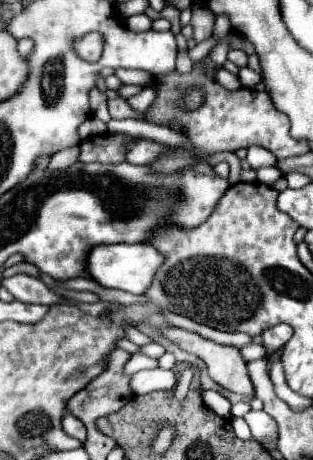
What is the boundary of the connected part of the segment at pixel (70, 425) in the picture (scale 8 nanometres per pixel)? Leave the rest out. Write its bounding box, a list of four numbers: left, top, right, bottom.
[62,413,86,443]

